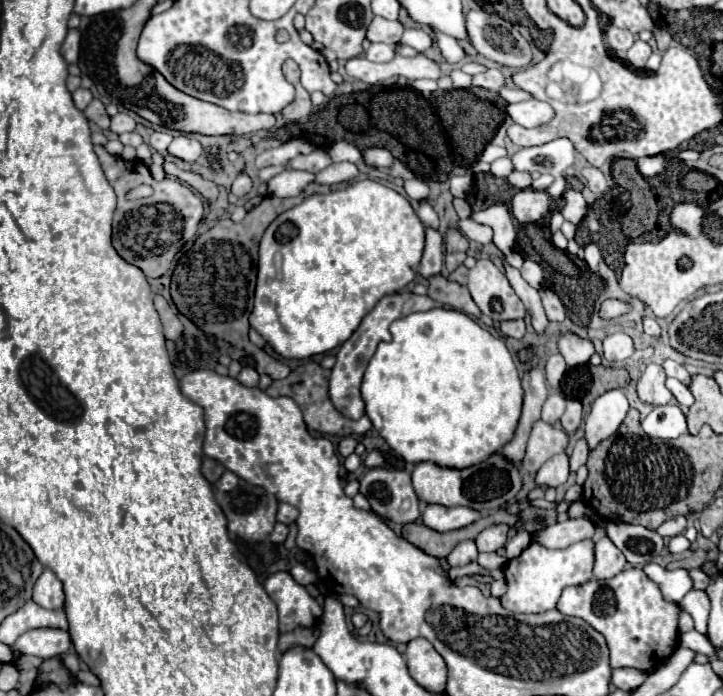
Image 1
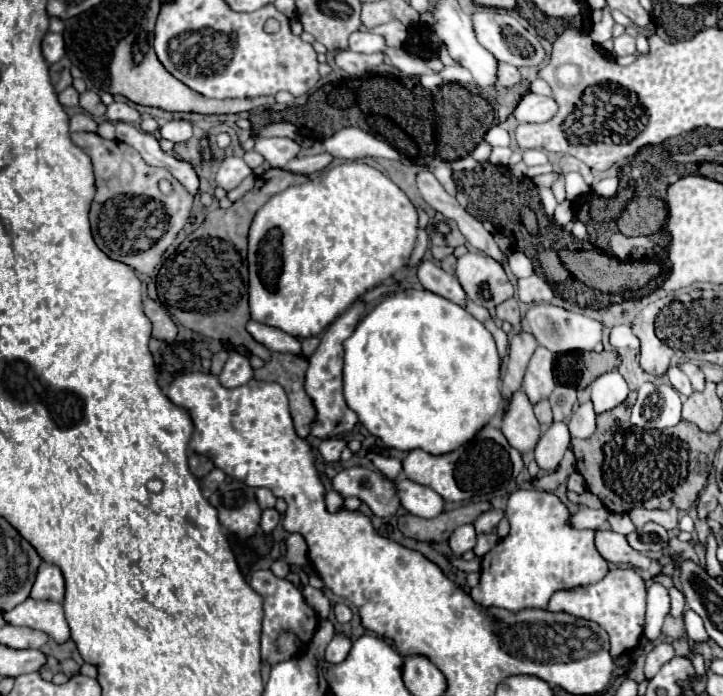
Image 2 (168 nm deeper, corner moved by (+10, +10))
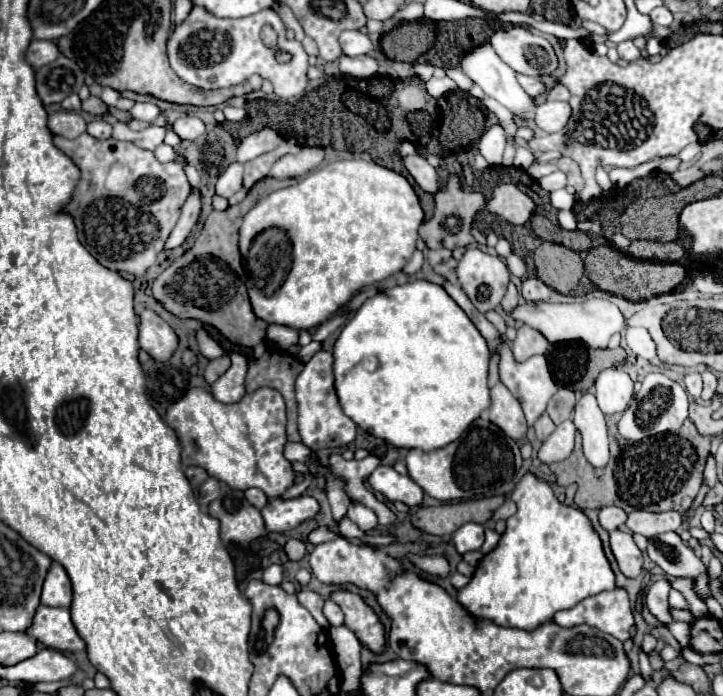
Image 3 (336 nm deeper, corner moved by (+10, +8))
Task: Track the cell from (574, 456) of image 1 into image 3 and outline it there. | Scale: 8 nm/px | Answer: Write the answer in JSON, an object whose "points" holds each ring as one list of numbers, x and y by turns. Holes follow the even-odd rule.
{"points":[[583,393,575,405,573,423,583,439,583,451,593,467,605,467,609,461,607,425,593,393]]}

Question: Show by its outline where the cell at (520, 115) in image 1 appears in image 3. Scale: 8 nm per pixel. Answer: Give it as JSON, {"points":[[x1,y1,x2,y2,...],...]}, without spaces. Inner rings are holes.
{"points":[[545,101,541,105,535,107,535,115,533,115,533,123,547,131,559,131,561,127,565,127,565,123,569,121,569,103,563,101]]}

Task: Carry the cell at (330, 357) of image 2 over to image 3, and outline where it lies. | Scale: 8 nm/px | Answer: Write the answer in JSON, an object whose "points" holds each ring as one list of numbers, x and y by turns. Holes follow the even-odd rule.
{"points":[[317,351,309,363,305,363,305,369,297,377,297,403,299,403,299,431,303,443,311,451,319,449,337,449,343,445,349,445,355,439,357,425,353,419,349,419,337,399,335,393,335,375,333,375,333,353,331,351]]}

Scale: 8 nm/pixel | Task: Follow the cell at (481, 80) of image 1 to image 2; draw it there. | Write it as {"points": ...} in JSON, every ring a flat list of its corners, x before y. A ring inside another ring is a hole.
{"points":[[499,63,499,83,503,87,515,87,517,83,521,83,519,69,513,65,507,65,507,63]]}

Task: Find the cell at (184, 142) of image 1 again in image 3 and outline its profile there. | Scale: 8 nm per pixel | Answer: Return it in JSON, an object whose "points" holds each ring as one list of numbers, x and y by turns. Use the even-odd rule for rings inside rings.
{"points":[[187,115,187,117,181,117,181,119,177,119,177,121,173,123,173,131,175,131,181,139,193,141,193,139,197,139,197,137,203,135,205,125,203,125,201,119,197,119,197,117,193,117,193,115]]}

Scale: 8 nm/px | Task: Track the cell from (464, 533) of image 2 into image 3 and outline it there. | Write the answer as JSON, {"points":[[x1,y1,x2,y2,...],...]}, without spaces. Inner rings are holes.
{"points":[[465,523,453,533,453,545,457,553,467,553,467,551,477,551,483,545,483,525,479,523]]}

